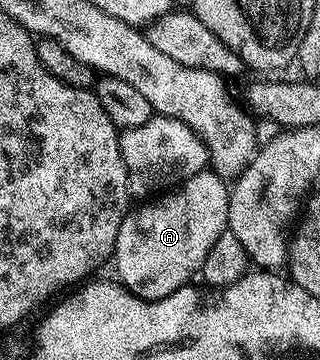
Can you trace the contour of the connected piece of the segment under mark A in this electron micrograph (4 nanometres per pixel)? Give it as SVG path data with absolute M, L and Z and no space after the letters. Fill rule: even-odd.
M207 169L179 184L174 190L141 204L140 209L127 212L117 233L112 256L117 280L142 300L160 300L170 296L176 289L187 286L193 280L191 278L195 278L201 270L204 258L216 243L217 237L227 230L229 197L227 182Z

